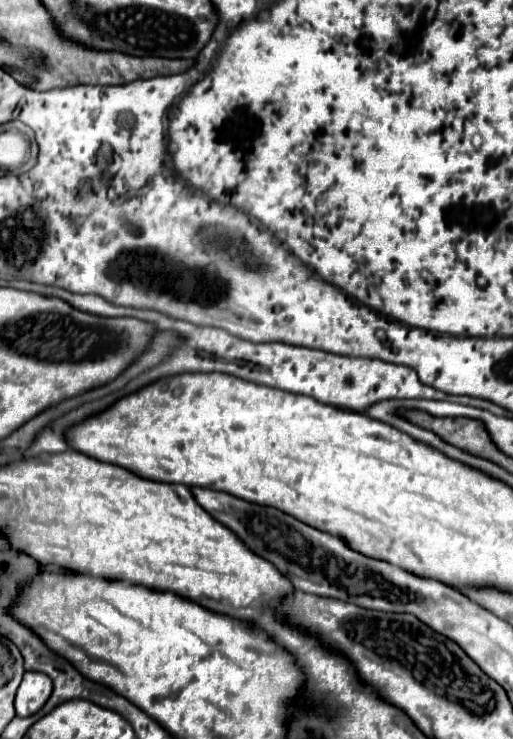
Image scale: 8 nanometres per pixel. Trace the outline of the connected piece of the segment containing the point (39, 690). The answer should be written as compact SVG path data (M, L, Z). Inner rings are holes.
M28 671L16 693L16 715L28 717L44 707L52 693L52 681L48 675L38 671Z

